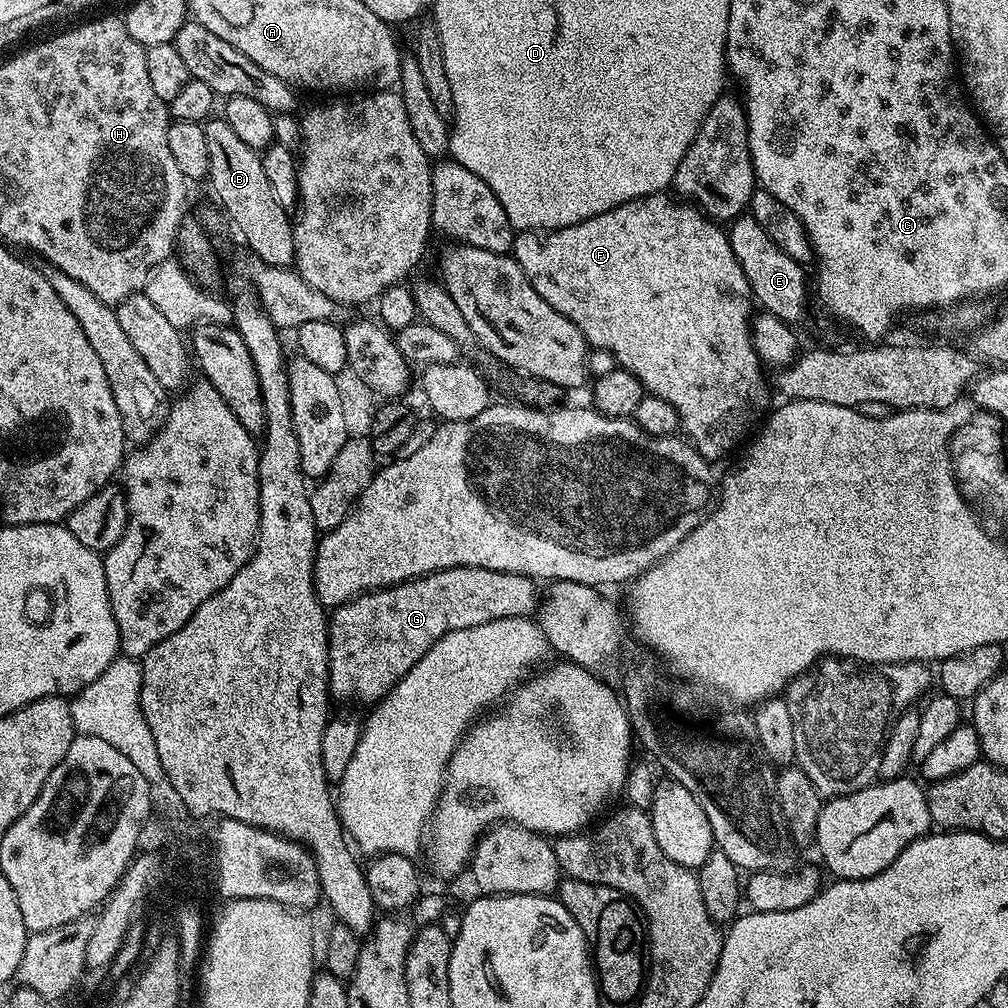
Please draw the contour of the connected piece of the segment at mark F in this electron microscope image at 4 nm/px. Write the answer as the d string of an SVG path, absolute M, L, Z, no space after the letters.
M668 194L643 196L622 206L614 206L594 218L586 218L586 222L578 222L574 226L520 232L512 241L510 255L518 262L522 274L526 274L530 286L534 286L534 290L538 290L538 294L542 294L542 298L546 298L546 302L550 302L550 306L558 310L558 314L566 314L566 318L570 318L570 322L574 322L574 326L582 330L592 348L610 350L610 354L616 356L617 365L632 374L641 383L645 393L666 398L666 402L670 402L670 406L678 410L680 426L688 443L693 444L698 454L702 454L710 462L717 462L716 460L722 459L747 434L748 427L756 419L759 421L769 411L770 384L769 381L768 384L764 381L764 376L760 373L762 365L752 345L754 297L750 290L750 282L746 282L746 274L742 274L742 266L734 258L734 250L728 241L727 231L691 203L681 202L669 196Z

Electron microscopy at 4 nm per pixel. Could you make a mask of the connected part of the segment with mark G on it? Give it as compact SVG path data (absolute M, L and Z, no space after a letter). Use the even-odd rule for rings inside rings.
M462 566L461 568L438 570L428 576L419 576L416 580L408 580L404 584L395 584L393 588L380 588L376 592L365 592L363 596L355 596L350 602L335 609L328 621L328 687L331 695L335 699L337 696L340 700L357 700L360 704L368 704L367 706L375 705L383 700L388 691L412 669L414 662L418 662L418 658L422 658L422 654L426 654L426 650L430 650L430 646L434 646L434 642L438 642L438 638L442 638L454 630L466 630L466 626L482 626L482 622L494 622L498 618L531 617L538 608L536 588L538 588L537 581L533 580L531 576L486 570L478 566Z

